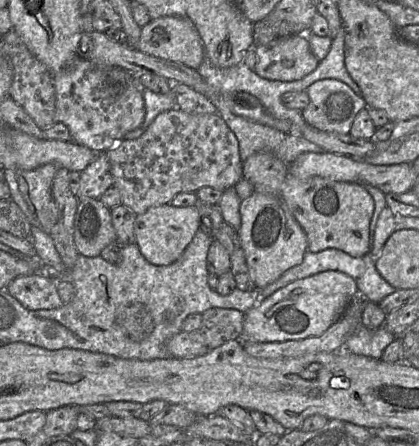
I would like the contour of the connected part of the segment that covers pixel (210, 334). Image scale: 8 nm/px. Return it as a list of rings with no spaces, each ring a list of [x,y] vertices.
[[[211,308],[202,314],[199,329],[209,350],[230,340],[241,340],[245,313],[236,309]]]

